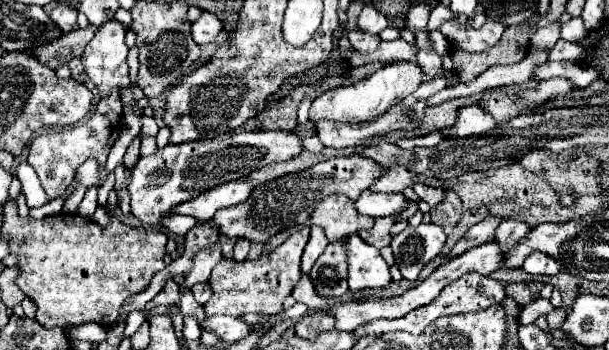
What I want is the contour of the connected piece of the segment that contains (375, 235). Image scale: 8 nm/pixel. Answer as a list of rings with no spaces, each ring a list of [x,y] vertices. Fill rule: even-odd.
[[[379,218],[379,220],[375,220],[375,226],[371,228],[371,230],[367,230],[367,232],[357,232],[367,244],[371,244],[371,246],[375,246],[375,248],[385,248],[385,246],[389,246],[389,242],[391,242],[391,234],[389,234],[389,230],[391,230],[391,226],[393,226],[393,218]]]

